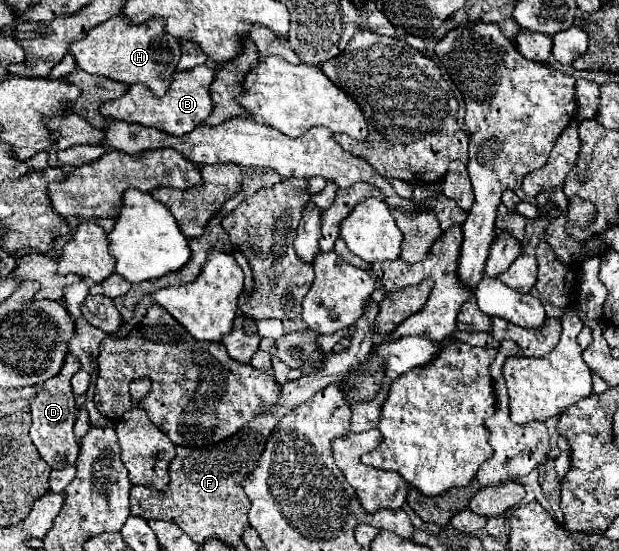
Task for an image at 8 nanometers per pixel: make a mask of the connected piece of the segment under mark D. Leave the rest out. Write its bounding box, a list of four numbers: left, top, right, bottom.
[31,354,81,470]

